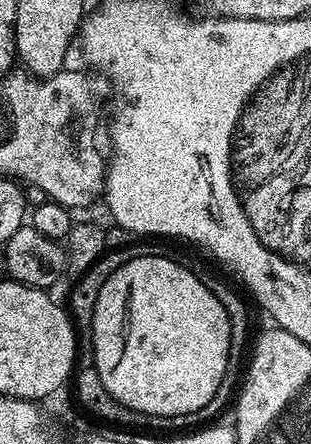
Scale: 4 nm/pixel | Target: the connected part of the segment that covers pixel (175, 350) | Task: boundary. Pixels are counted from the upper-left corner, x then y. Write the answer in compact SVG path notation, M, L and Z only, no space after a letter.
M138 255L134 259L117 264L117 269L107 274L98 291L98 299L94 303L94 311L90 314L92 321L92 357L91 364L95 365L98 375L102 379L102 387L110 391L118 403L122 403L127 409L133 409L139 413L145 413L151 417L179 417L183 419L186 415L197 413L202 407L214 399L214 391L222 383L226 375L228 366L228 356L230 355L230 337L232 328L230 327L230 315L226 315L226 307L206 287L203 276L198 272L191 273L184 265L179 265L176 261L171 261L168 257L144 257Z

